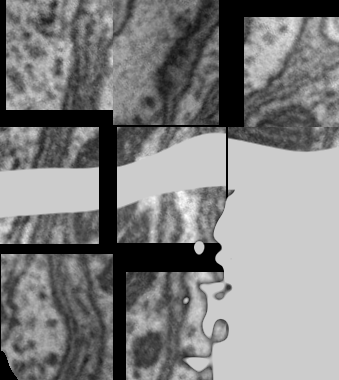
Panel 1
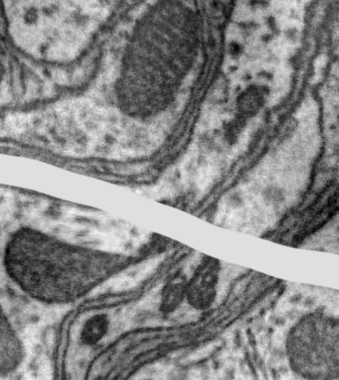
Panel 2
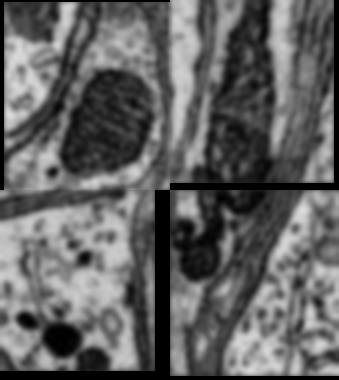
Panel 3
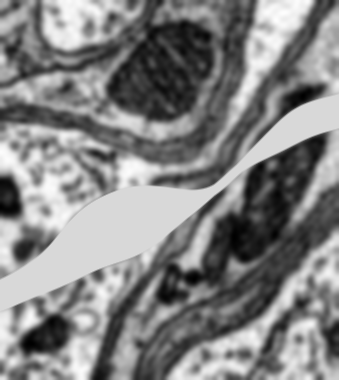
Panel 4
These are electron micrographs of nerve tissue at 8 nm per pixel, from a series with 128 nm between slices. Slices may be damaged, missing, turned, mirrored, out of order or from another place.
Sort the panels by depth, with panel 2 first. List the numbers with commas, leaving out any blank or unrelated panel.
2, 1, 4, 3

